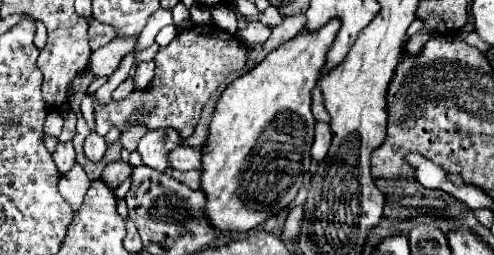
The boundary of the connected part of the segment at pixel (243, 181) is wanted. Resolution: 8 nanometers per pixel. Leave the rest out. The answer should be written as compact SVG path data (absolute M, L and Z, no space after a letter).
M334 17L330 19L322 31L300 31L294 39L282 43L278 49L270 51L254 69L250 69L246 75L238 77L236 81L232 81L224 93L220 95L218 103L216 103L216 109L214 109L214 115L212 115L212 121L210 121L210 135L206 139L206 155L202 159L202 191L206 193L206 217L210 219L210 223L214 223L218 227L218 231L248 231L260 223L264 223L268 217L280 213L286 205L290 205L308 173L308 167L310 167L310 147L314 143L314 125L316 125L316 119L312 115L312 109L310 109L310 103L312 103L312 89L318 85L318 75L322 75L322 69L326 65L326 57L328 57L328 51L340 31L340 19Z

